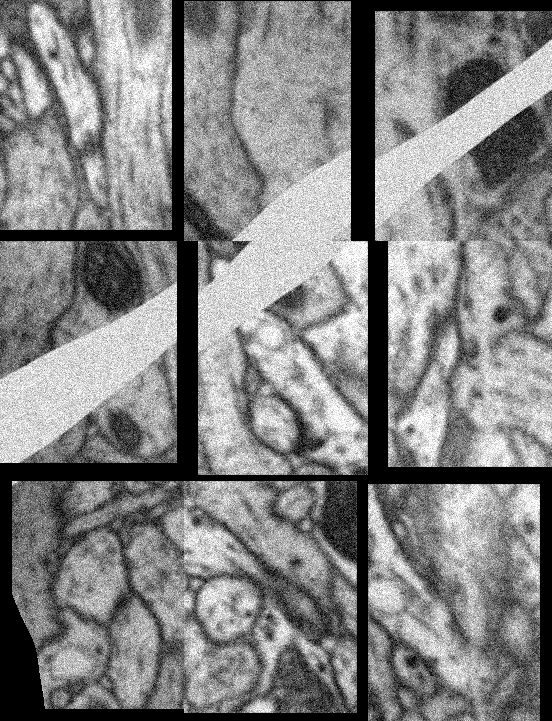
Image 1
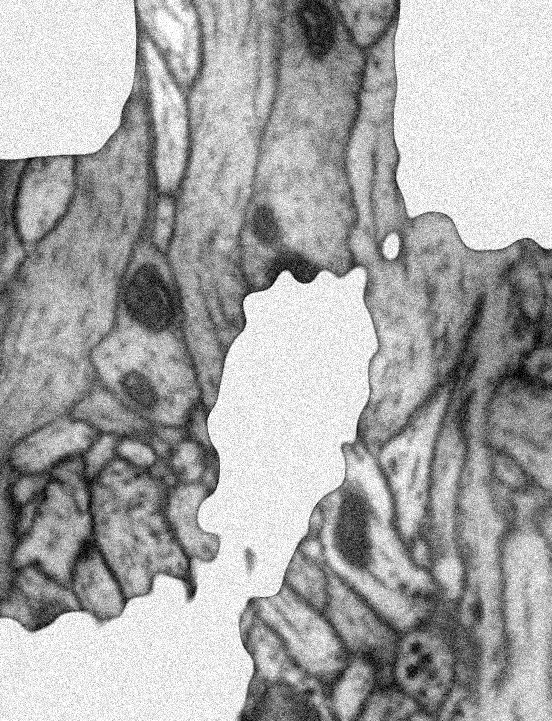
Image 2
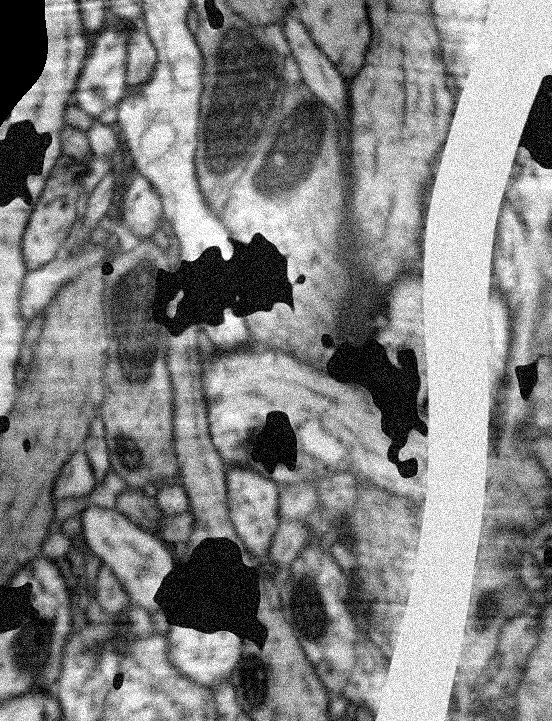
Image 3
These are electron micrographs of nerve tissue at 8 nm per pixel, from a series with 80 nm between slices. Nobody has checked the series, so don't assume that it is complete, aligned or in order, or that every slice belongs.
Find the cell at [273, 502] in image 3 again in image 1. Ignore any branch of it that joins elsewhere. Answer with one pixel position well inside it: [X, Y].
[273, 419]

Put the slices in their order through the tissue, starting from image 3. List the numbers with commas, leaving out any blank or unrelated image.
3, 1, 2

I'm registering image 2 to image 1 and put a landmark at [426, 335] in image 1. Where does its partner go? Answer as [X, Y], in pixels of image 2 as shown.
[427, 355]

